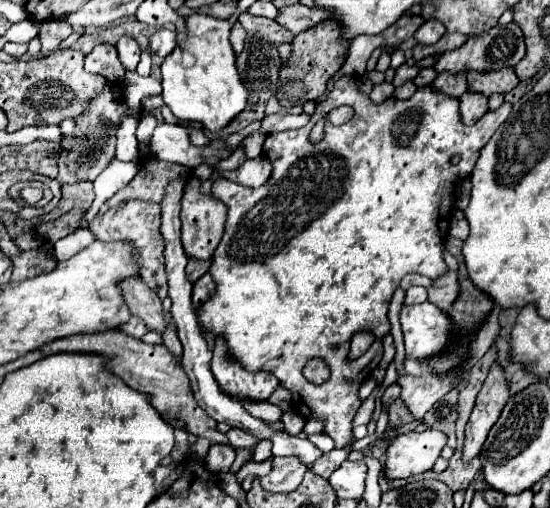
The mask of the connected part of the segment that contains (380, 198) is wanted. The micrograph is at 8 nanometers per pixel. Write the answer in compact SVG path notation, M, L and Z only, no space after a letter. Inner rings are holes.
M344 75L335 82L333 90L327 94L327 98L323 100L323 104L317 106L313 118L299 130L291 130L291 132L273 132L273 134L267 134L265 142L263 142L263 152L265 156L269 158L269 162L273 164L273 174L271 178L259 186L257 190L253 188L245 188L237 182L229 182L229 180L223 180L223 178L217 178L211 186L211 196L221 200L225 206L227 206L227 222L225 222L225 234L213 254L213 266L209 268L209 274L213 274L213 282L215 282L215 292L213 296L209 296L201 308L197 310L197 318L199 318L199 326L203 332L211 334L211 336L221 336L227 344L227 352L229 352L229 358L237 360L245 370L249 372L259 372L259 370L267 370L271 374L277 376L277 380L283 388L287 388L292 394L292 403L295 405L295 410L305 418L325 418L325 428L323 432L335 440L335 448L342 449L351 443L355 437L353 435L353 416L355 412L359 410L361 402L359 402L359 384L371 376L373 368L377 368L381 356L383 356L383 346L381 346L381 336L385 336L389 332L389 320L387 320L387 304L393 296L393 292L399 288L399 282L405 274L411 274L411 272L419 272L423 276L429 276L431 280L445 274L447 272L447 264L443 260L443 240L447 236L447 230L449 230L449 222L447 218L441 214L441 202L453 202L453 192L457 190L457 186L461 186L459 182L463 182L463 178L467 178L479 158L479 152L481 148L489 142L489 138L495 134L495 130L507 120L507 116L511 114L511 104L503 104L499 110L495 112L487 112L475 126L463 126L461 124L461 116L459 116L459 100L455 98L443 98L443 94L433 94L431 86L425 86L425 88L419 88L409 100L401 102L401 100L395 100L395 98L389 98L385 100L383 104L373 104L365 94L361 94L359 86L357 86L357 80L353 78L353 75ZM337 106L353 106L355 110L355 116L343 124L343 126L335 126L335 124L325 124L325 138L319 142L319 144L311 144L309 142L309 130L313 128L313 124L317 122L317 116L319 118L325 118L329 114L329 110L337 108ZM453 154L459 154L461 156L461 162L457 166L451 164L451 158ZM357 332L371 332L375 336L375 342L369 346L369 350L353 360L353 362L347 362L347 352L349 352L349 342L351 342L351 336L357 334ZM311 358L323 358L325 364L329 366L331 370L331 378L321 384L321 386L315 386L315 384L309 384L303 374L301 374L301 368L305 366L305 362L309 362Z

